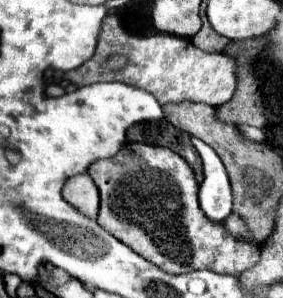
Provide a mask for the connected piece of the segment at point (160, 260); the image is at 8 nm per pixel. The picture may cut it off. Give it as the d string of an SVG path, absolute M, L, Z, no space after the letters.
M127 143L111 159L93 161L87 169L101 193L101 207L97 223L117 237L121 243L131 247L135 253L155 263L157 267L169 273L189 273L195 269L213 269L221 275L239 275L251 269L259 261L259 247L245 245L243 241L233 241L223 231L223 225L213 225L199 207L197 191L199 183L183 157L167 147L145 145L145 143Z

